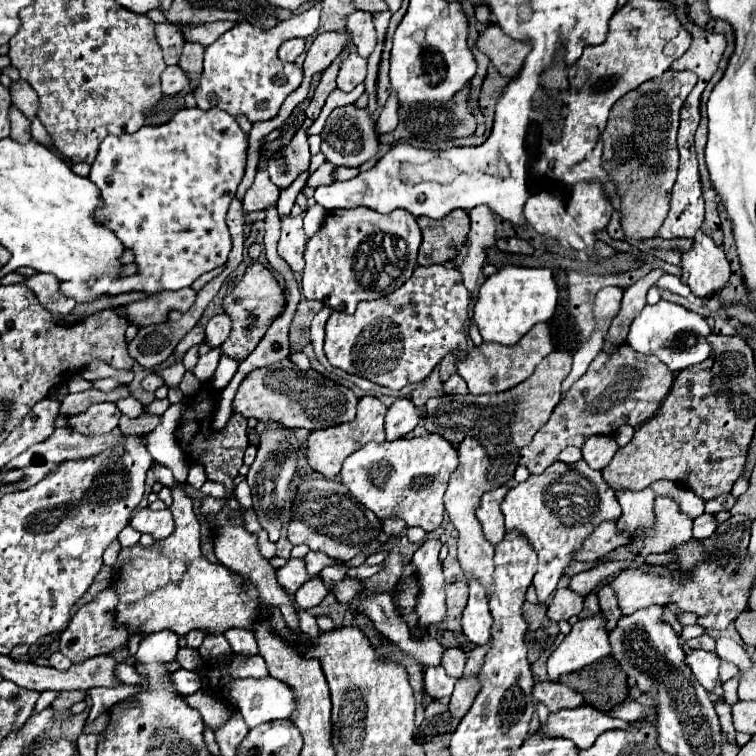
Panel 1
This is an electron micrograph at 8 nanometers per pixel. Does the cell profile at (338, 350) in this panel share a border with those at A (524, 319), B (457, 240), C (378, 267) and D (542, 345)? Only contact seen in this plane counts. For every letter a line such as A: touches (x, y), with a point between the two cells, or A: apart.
A: touches (470, 310)
B: touches (431, 265)
C: touches (377, 297)
D: touches (465, 354)

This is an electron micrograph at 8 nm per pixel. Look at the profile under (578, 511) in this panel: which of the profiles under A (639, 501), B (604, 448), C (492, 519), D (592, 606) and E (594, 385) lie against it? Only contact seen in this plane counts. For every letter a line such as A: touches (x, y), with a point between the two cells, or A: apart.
A: touches (619, 505)
B: touches (589, 465)
C: touches (501, 510)
D: apart
E: touches (544, 469)

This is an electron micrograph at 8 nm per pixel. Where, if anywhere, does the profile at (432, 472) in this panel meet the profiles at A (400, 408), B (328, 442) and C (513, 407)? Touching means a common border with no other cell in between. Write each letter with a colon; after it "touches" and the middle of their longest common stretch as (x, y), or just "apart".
A: touches (397, 438)
B: touches (358, 449)
C: touches (457, 464)

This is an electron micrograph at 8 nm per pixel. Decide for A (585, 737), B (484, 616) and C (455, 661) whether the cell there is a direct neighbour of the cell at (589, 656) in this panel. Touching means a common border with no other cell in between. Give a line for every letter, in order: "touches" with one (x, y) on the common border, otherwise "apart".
A: apart
B: apart
C: apart

